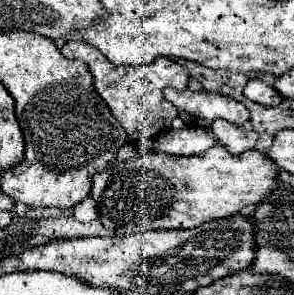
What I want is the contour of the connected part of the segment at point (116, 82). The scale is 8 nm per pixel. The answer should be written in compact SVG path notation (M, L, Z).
M68 41L66 45L60 47L60 53L68 59L82 59L84 63L88 63L90 73L94 75L94 87L110 107L112 115L118 117L130 139L148 139L159 135L160 131L170 127L170 121L174 117L178 117L178 109L164 99L162 89L174 87L176 91L184 91L190 77L186 67L166 57L158 57L154 63L144 67L124 67L124 65L118 67L110 63L96 47L88 45L86 41Z

